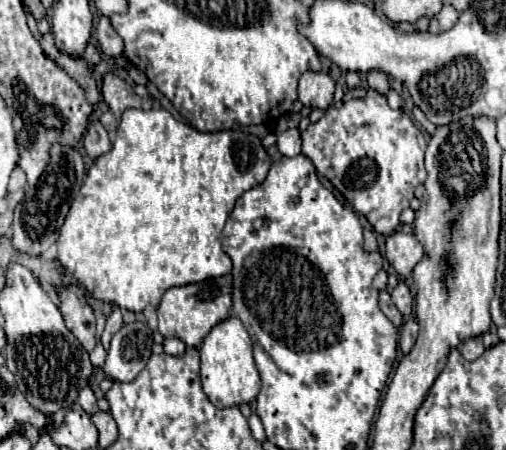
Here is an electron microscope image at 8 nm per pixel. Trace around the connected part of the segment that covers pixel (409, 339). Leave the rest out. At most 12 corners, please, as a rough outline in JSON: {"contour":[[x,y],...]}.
{"contour":[[406,319],[400,349],[408,355],[418,339],[418,323]]}

